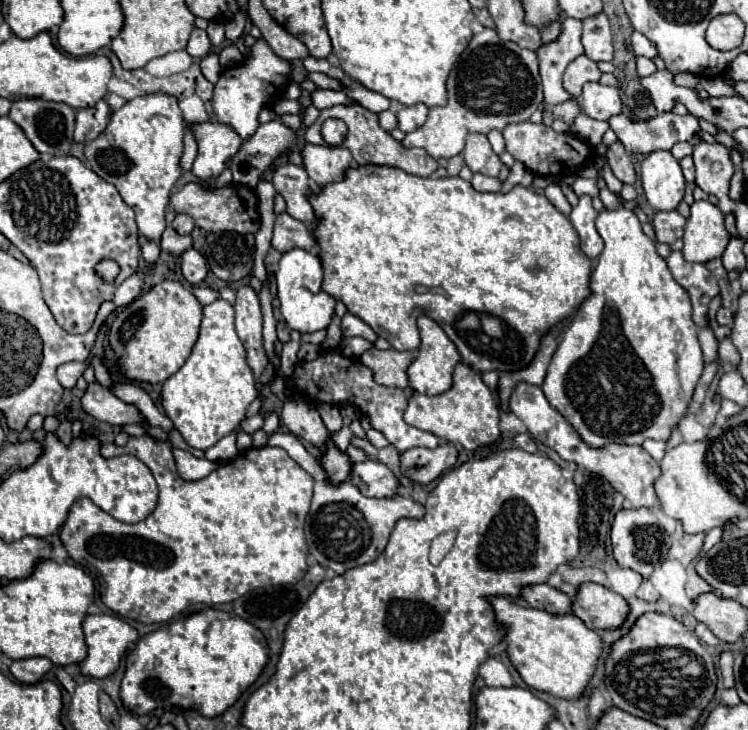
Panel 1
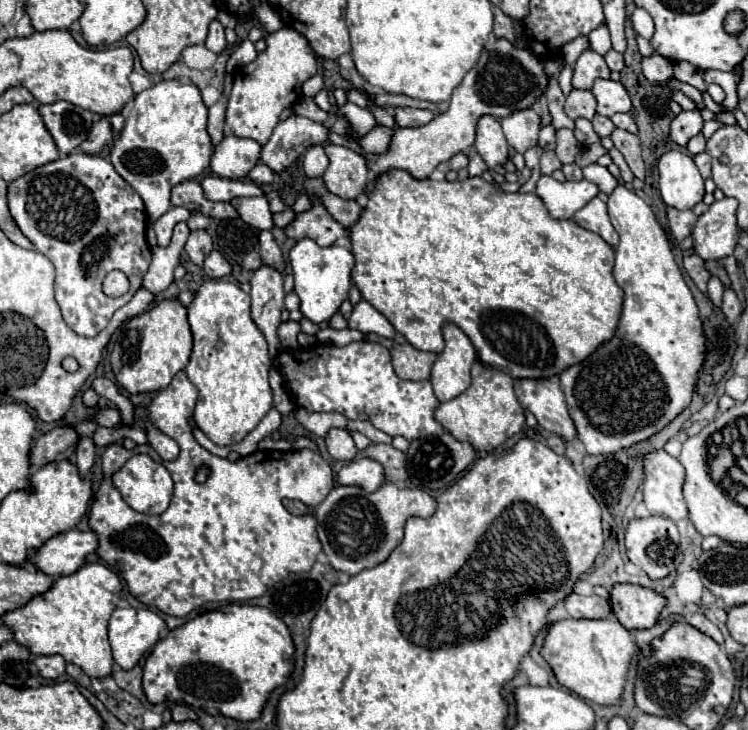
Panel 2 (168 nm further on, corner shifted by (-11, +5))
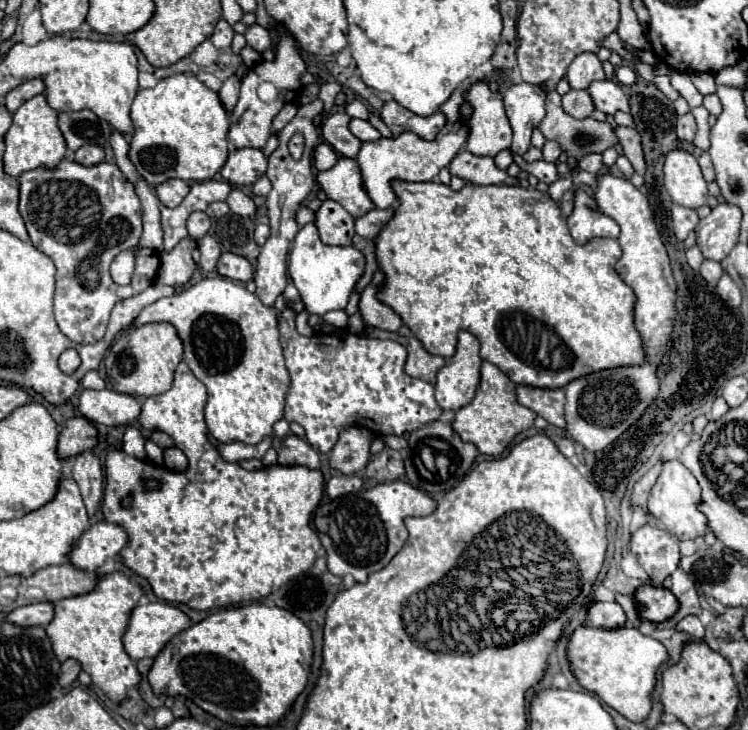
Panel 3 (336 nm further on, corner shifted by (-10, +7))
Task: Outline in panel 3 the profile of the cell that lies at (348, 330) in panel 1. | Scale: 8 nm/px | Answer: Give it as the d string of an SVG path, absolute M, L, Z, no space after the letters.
M378 269L370 281L370 285L362 291L360 297L360 313L366 321L366 325L372 327L380 327L386 331L398 331L402 327L402 317L386 303L382 303L376 293L378 293L378 285L384 281L384 273Z

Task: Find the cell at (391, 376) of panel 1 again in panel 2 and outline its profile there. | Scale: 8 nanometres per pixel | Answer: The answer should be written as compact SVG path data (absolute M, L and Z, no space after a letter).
M375 334L366 335L366 339L370 342L380 343L391 351L391 363L395 373L401 379L409 379L409 381L421 381L421 379L429 379L431 375L431 365L437 359L435 353L429 351L419 351L409 343L395 344L392 339L379 337Z

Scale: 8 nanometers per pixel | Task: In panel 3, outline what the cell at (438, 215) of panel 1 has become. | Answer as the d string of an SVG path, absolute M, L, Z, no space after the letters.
M394 181L392 183L394 193L398 197L400 207L396 207L396 213L392 221L380 231L376 239L376 259L386 275L384 283L378 287L378 299L390 305L402 321L416 333L416 337L422 341L424 349L432 355L440 357L452 357L456 353L456 341L460 331L470 331L480 341L480 355L484 361L490 361L498 365L510 381L516 385L530 385L530 387L542 387L542 389L562 389L570 381L578 377L586 377L590 373L602 371L602 369L616 369L616 367L632 367L646 363L646 349L642 343L642 337L634 325L634 305L636 295L634 291L620 279L614 265L622 255L622 249L616 239L592 239L588 245L578 245L566 227L566 219L562 219L560 207L556 201L550 199L548 193L542 193L538 189L522 189L522 187L510 187L510 185L472 185L466 183L460 191L452 191L448 185L442 183L408 183L408 181Z

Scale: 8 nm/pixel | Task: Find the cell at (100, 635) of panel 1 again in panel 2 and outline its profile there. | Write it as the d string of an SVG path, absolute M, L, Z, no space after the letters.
M116 607L109 619L109 643L115 665L131 671L135 663L157 643L159 631L163 629L163 619L149 607Z

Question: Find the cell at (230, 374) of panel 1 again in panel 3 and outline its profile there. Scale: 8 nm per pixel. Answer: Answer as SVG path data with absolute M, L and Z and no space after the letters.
M218 277L218 279L204 279L194 287L184 289L180 295L172 295L148 305L134 319L132 327L158 321L174 323L176 333L182 339L184 361L208 389L208 403L204 415L210 435L216 441L220 443L240 441L254 445L260 443L264 437L274 435L274 423L284 417L286 389L290 389L290 373L286 369L282 355L276 307L262 305L262 301L254 293L248 293L244 285Z

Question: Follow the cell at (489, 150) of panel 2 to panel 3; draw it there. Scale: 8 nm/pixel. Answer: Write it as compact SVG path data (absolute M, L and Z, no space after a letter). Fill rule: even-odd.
M476 81L470 85L460 85L452 97L440 107L440 111L448 117L450 123L460 121L468 127L468 139L466 139L466 151L474 153L474 155L488 155L494 157L496 153L500 153L502 149L510 149L510 141L512 141L512 133L510 133L510 121L506 117L504 105L502 105L502 93L500 91L492 91L490 85L486 81ZM468 101L472 107L472 115L470 119L464 119L460 113L462 103Z

